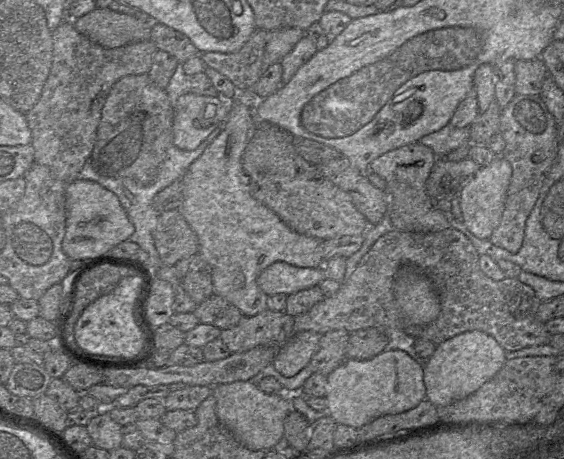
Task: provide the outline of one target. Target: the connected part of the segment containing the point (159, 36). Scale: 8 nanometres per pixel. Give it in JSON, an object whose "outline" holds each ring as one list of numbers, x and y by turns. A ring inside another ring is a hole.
{"outline":[[155,23,151,27,151,40,158,50,171,54,181,64,194,56,201,57,201,52,187,36,162,23]]}

